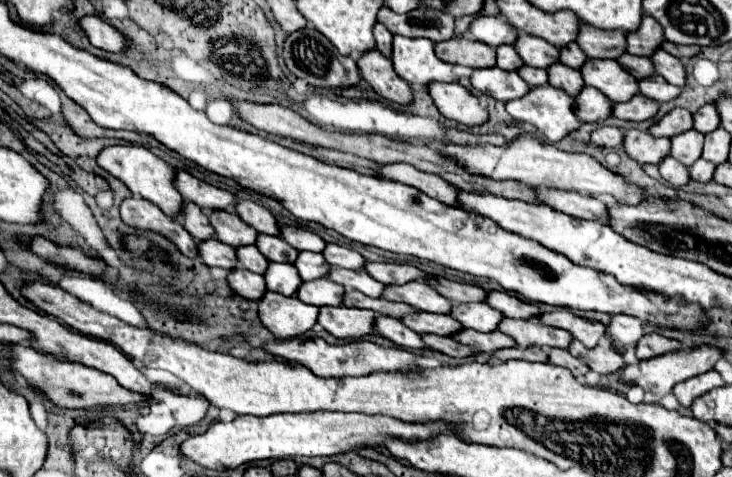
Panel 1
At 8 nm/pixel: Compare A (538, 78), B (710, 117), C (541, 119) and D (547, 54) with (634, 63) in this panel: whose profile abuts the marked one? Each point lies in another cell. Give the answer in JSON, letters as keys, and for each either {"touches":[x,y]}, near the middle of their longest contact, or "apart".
{"A":"apart","B":"apart","C":"apart","D":"apart"}

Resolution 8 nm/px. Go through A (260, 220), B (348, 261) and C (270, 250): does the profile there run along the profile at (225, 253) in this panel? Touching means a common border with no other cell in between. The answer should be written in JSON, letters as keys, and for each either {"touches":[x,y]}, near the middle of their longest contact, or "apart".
{"A":"apart","B":"apart","C":"apart"}

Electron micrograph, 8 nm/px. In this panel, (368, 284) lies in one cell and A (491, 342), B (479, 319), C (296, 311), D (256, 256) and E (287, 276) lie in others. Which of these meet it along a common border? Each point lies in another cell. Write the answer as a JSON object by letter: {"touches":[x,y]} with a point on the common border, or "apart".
{"A":"apart","B":"apart","C":"apart","D":"apart","E":"apart"}

